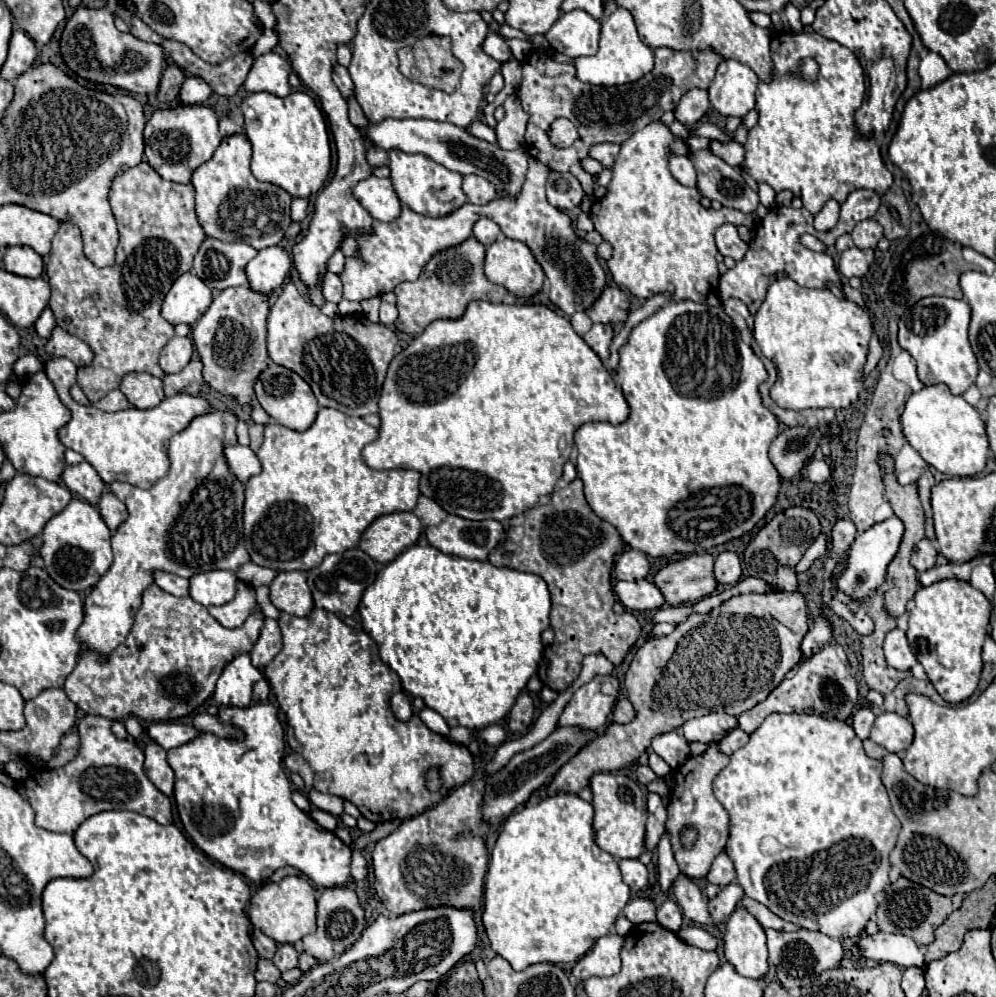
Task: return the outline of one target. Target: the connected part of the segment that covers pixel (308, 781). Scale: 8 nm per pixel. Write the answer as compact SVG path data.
M299 753L287 755L287 757L283 759L283 763L285 763L285 767L287 767L289 771L299 773L299 775L303 777L303 781L305 781L305 791L309 791L309 789L313 787L313 771L311 771L309 763L307 763Z

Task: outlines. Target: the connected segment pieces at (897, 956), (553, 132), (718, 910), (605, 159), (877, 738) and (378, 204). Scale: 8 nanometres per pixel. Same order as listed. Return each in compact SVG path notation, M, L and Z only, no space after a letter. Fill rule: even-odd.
M861 931L859 937L861 937L861 945L865 945L865 961L895 963L899 967L923 965L923 953L915 945L915 941L905 935L893 935L883 931L869 935Z
M559 117L557 121L553 121L553 125L549 125L549 141L553 141L555 145L571 145L577 137L577 129L569 119Z
M733 881L733 883L725 885L713 899L709 899L709 913L715 919L715 923L725 921L733 913L733 909L741 901L741 897L743 897L741 885L737 881Z
M601 143L601 145L591 147L589 157L597 159L599 163L603 163L603 167L611 167L615 157L617 157L617 149L619 149L617 143Z
M881 713L877 715L869 737L889 753L901 755L913 741L913 725L897 713Z
M375 175L359 181L353 189L353 197L371 213L373 219L391 223L401 213L401 201L393 189L389 177L379 179Z

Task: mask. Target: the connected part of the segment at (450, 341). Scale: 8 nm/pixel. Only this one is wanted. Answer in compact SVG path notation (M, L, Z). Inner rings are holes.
M471 301L459 319L433 321L417 339L413 339L413 343L407 349L403 349L399 355L393 357L379 399L379 415L381 415L379 437L363 449L363 461L371 469L417 469L421 473L421 493L437 501L447 513L473 521L481 521L481 519L505 521L531 509L539 501L539 497L553 493L563 473L563 465L571 455L573 433L581 425L591 421L619 425L629 417L629 405L621 389L615 385L611 373L597 357L597 353L593 353L593 349L585 345L585 341L573 331L571 323L565 317L557 315L557 311L549 309L543 303L495 305L489 301Z

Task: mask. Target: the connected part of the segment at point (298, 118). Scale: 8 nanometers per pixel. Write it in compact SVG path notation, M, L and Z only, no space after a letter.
M261 91L251 93L241 103L241 109L245 115L245 135L253 145L253 175L259 181L283 187L293 197L317 193L331 169L331 141L325 117L315 99L303 91L291 91L285 99Z

